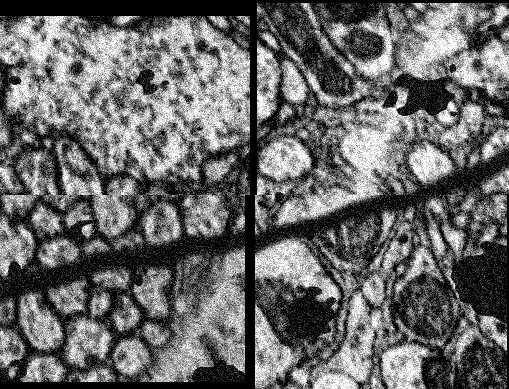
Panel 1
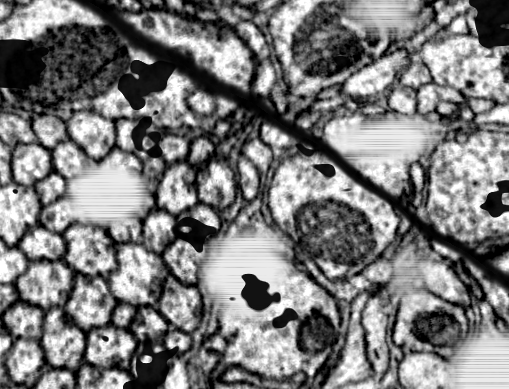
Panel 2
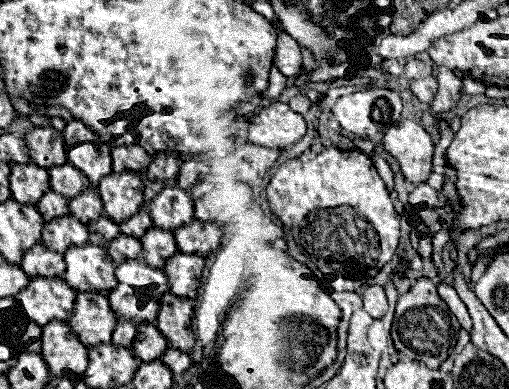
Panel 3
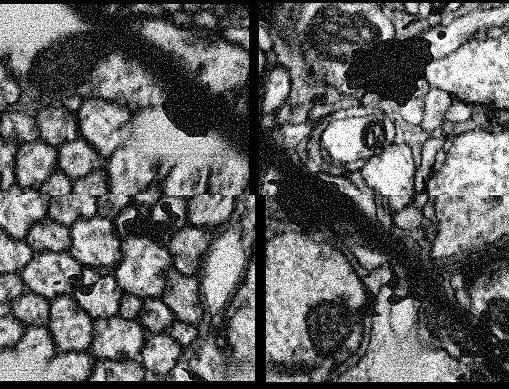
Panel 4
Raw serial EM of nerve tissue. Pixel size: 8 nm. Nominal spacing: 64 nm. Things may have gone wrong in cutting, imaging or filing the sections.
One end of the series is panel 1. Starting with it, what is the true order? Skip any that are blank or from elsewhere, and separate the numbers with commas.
1, 3, 4, 2

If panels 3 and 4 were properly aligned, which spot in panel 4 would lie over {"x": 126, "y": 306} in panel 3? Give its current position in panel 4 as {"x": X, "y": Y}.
{"x": 132, "y": 281}

